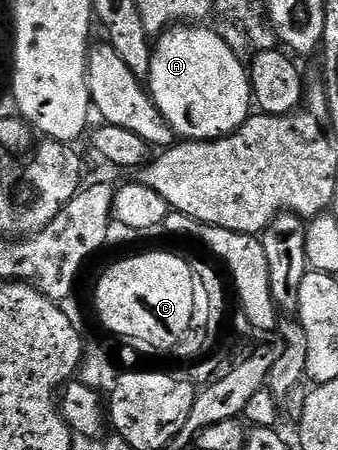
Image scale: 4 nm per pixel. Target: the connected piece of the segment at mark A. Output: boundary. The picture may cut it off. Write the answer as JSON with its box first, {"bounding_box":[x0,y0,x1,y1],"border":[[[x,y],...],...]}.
{"bounding_box":[146,24,254,140],"border":[[[177,24],[159,35],[152,47],[146,89],[162,116],[172,125],[172,131],[184,140],[218,139],[230,135],[247,121],[254,106],[249,67],[240,63],[239,56],[228,47],[222,35],[206,27],[204,24]]]}

